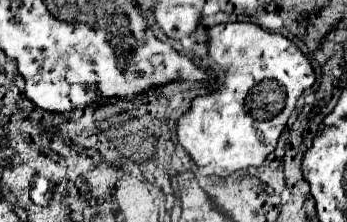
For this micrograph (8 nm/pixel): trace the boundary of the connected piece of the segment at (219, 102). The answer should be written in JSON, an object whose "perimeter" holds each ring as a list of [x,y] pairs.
{"perimeter":[[[223,23],[207,29],[209,57],[221,69],[223,81],[211,93],[199,95],[177,119],[177,141],[201,169],[227,177],[237,169],[259,167],[275,149],[285,123],[305,89],[315,83],[309,59],[293,41],[253,23]]]}

